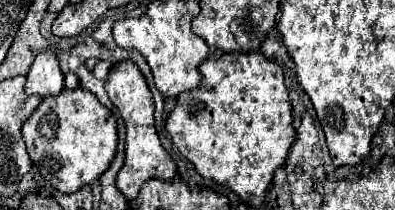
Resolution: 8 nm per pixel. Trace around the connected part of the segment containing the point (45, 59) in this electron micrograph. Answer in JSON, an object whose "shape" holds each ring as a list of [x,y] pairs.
{"shape":[[[42,51],[28,75],[26,75],[26,93],[28,95],[40,95],[40,97],[48,97],[48,95],[58,95],[64,89],[64,75],[58,67],[58,59],[54,55],[54,51]]]}

